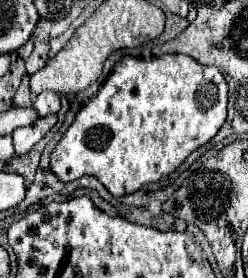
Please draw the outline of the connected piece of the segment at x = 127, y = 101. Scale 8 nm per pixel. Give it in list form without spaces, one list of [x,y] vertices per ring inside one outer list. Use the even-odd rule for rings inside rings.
[[[174,53],[174,55],[162,55],[162,57],[152,57],[152,59],[138,59],[138,57],[122,57],[110,77],[106,79],[106,83],[98,89],[96,97],[92,97],[76,115],[74,123],[68,127],[68,131],[62,135],[62,139],[56,143],[52,155],[50,155],[50,171],[60,179],[60,181],[74,181],[82,175],[92,175],[96,177],[114,197],[122,197],[122,195],[128,195],[128,193],[134,193],[138,191],[142,185],[146,183],[152,183],[152,181],[160,181],[162,177],[170,175],[172,171],[176,171],[184,159],[198,147],[206,145],[216,133],[218,129],[224,125],[226,121],[226,103],[228,103],[228,85],[226,85],[226,79],[224,75],[216,69],[216,67],[206,67],[206,65],[200,65],[196,59],[188,57],[188,55],[180,55],[180,53]]]

